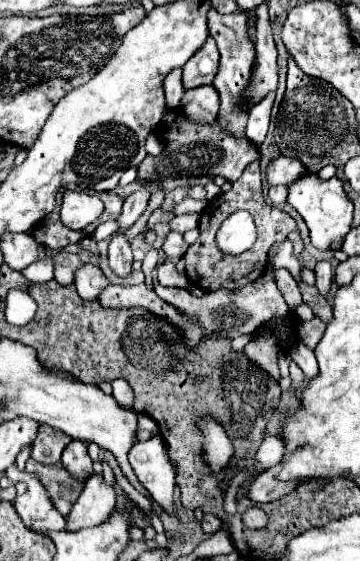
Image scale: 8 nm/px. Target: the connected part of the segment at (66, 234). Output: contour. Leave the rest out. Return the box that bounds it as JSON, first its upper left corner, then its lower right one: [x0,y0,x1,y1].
[35,185,85,249]

